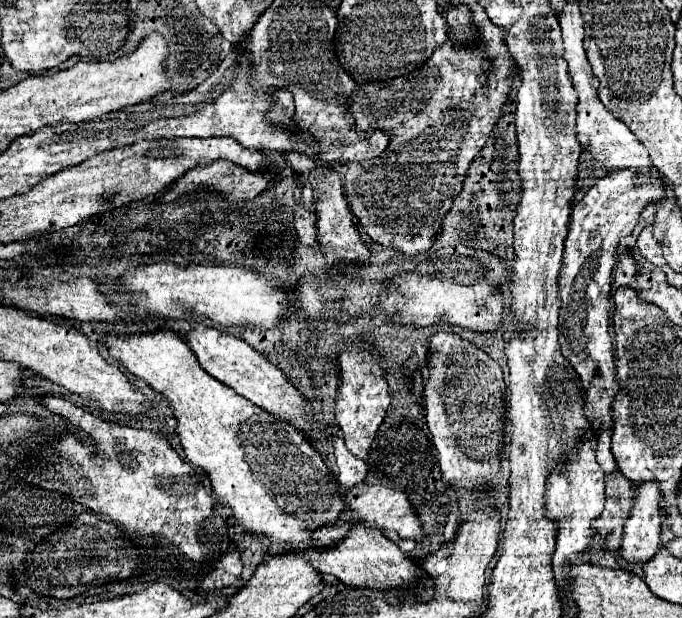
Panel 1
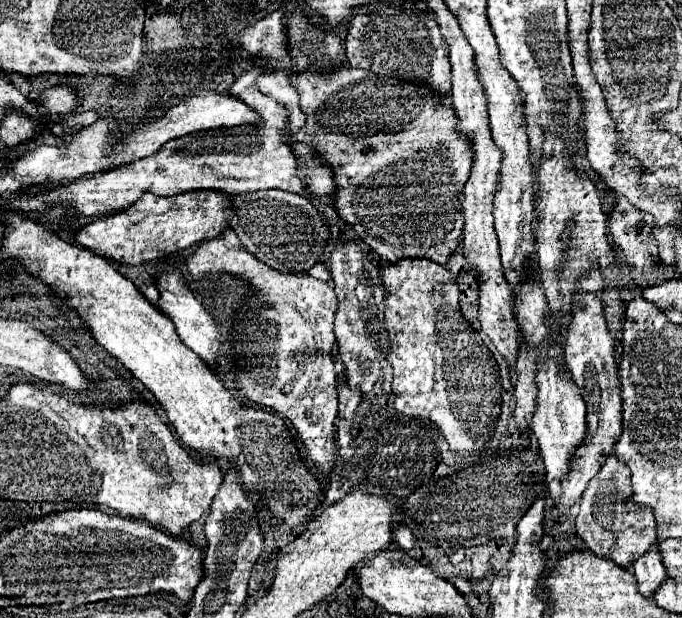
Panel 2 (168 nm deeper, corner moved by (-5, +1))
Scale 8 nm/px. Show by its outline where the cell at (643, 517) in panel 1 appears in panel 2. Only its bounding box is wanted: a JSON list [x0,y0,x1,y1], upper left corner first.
[632,545,666,597]

